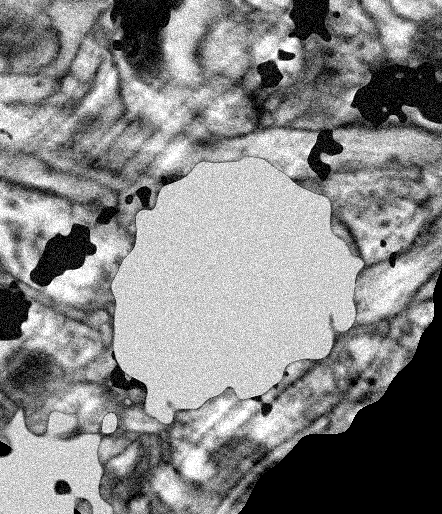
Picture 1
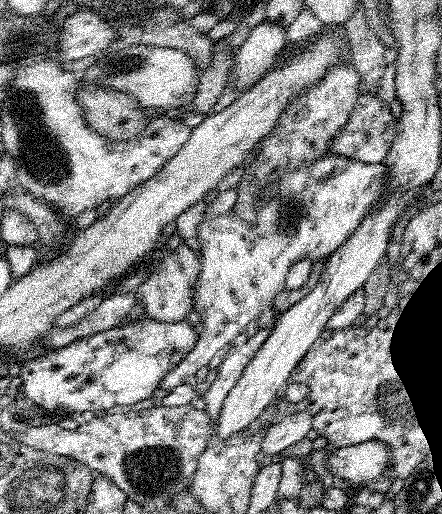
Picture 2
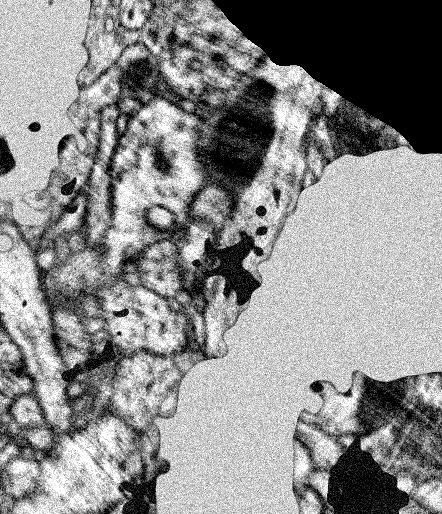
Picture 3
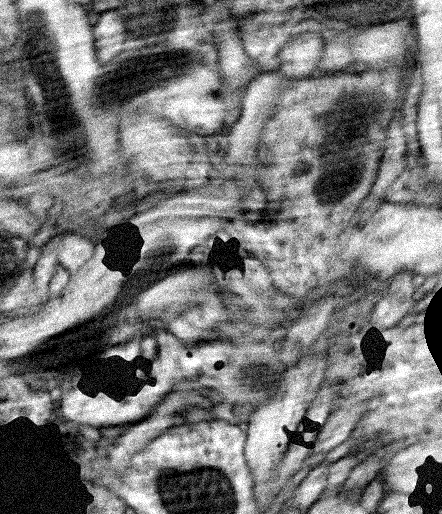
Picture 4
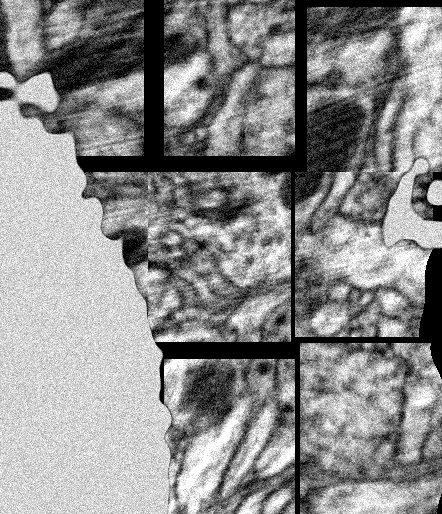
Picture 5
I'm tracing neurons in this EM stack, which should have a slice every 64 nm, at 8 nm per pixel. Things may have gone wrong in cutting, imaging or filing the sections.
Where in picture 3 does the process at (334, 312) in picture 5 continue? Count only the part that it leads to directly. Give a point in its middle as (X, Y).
(27, 415)

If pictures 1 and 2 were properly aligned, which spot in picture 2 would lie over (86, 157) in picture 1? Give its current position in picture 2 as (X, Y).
(82, 294)

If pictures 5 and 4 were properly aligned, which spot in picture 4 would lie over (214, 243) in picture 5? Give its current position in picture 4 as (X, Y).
(261, 250)

